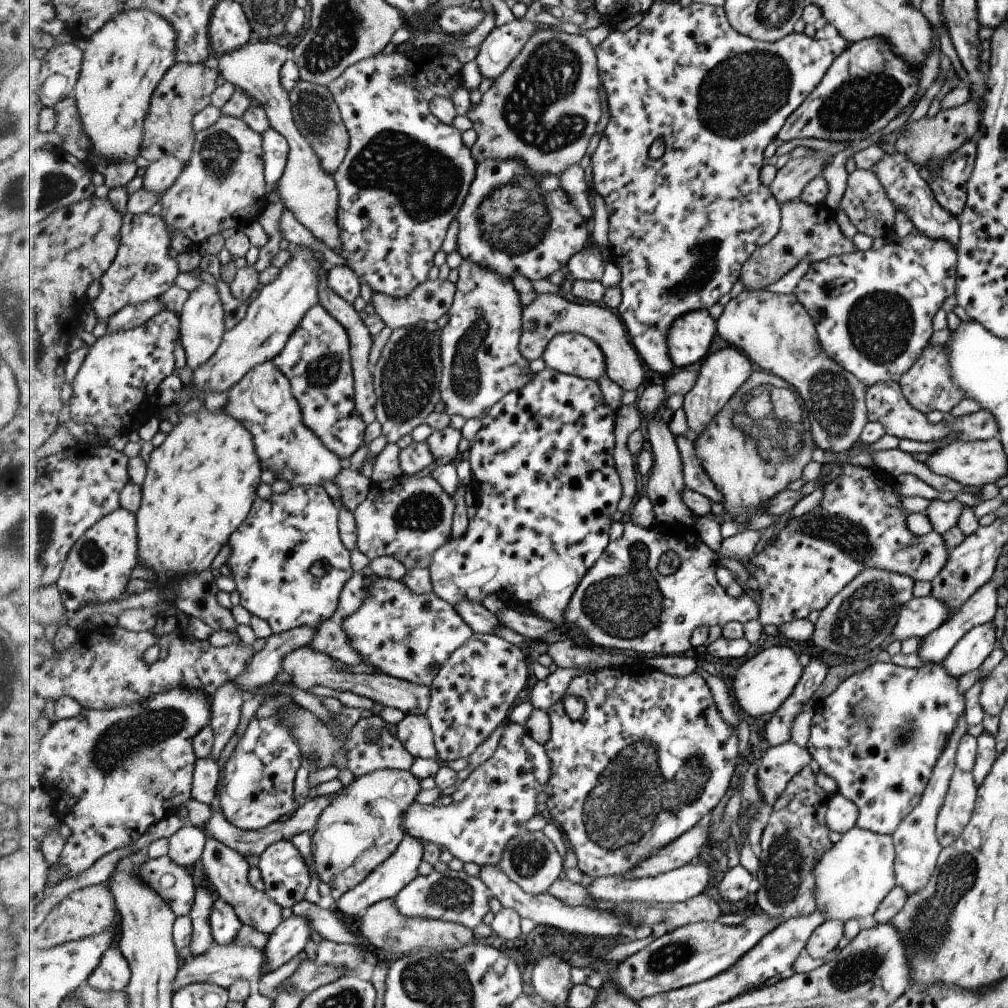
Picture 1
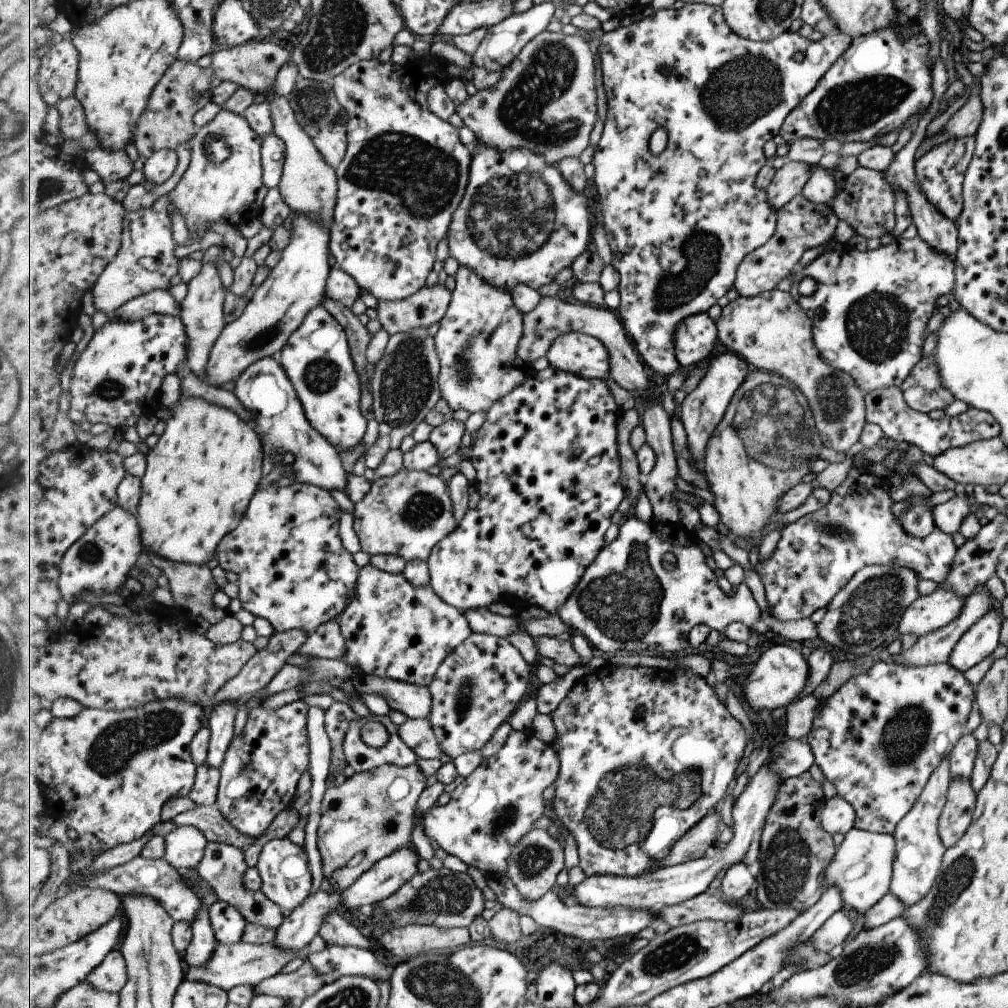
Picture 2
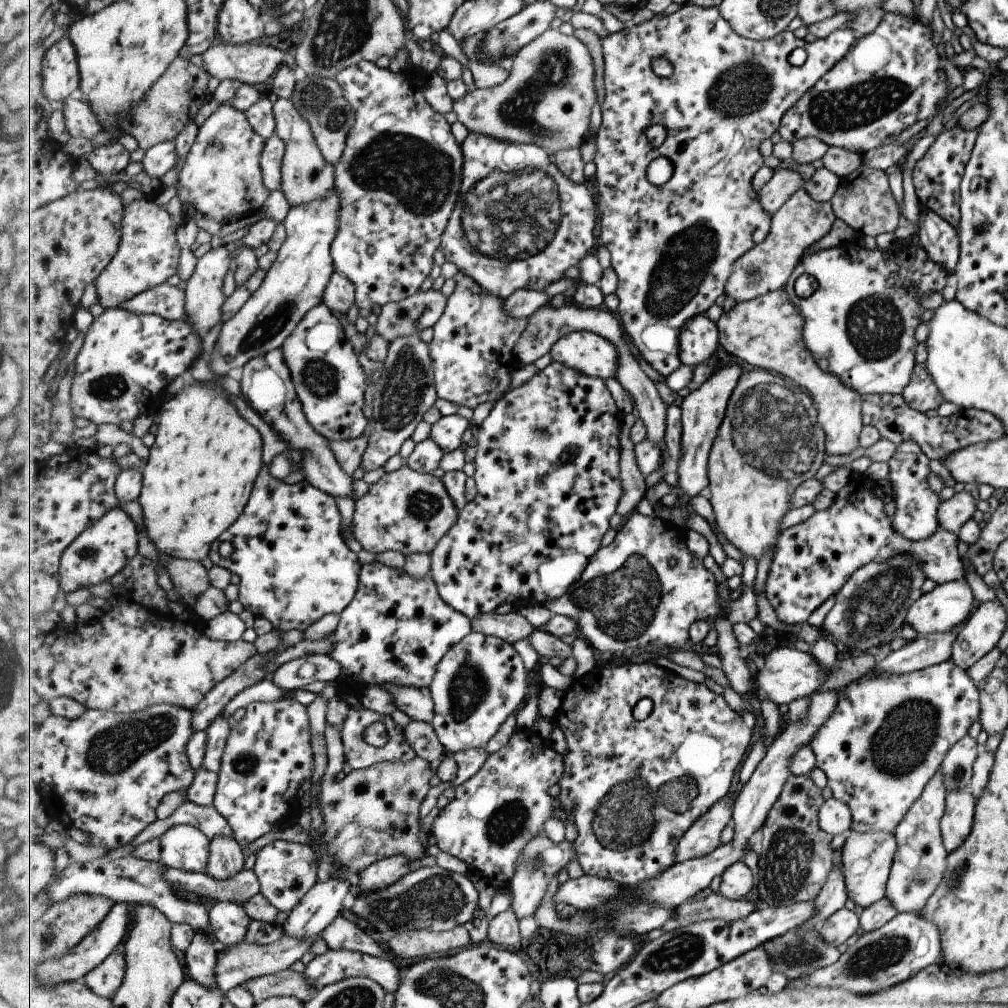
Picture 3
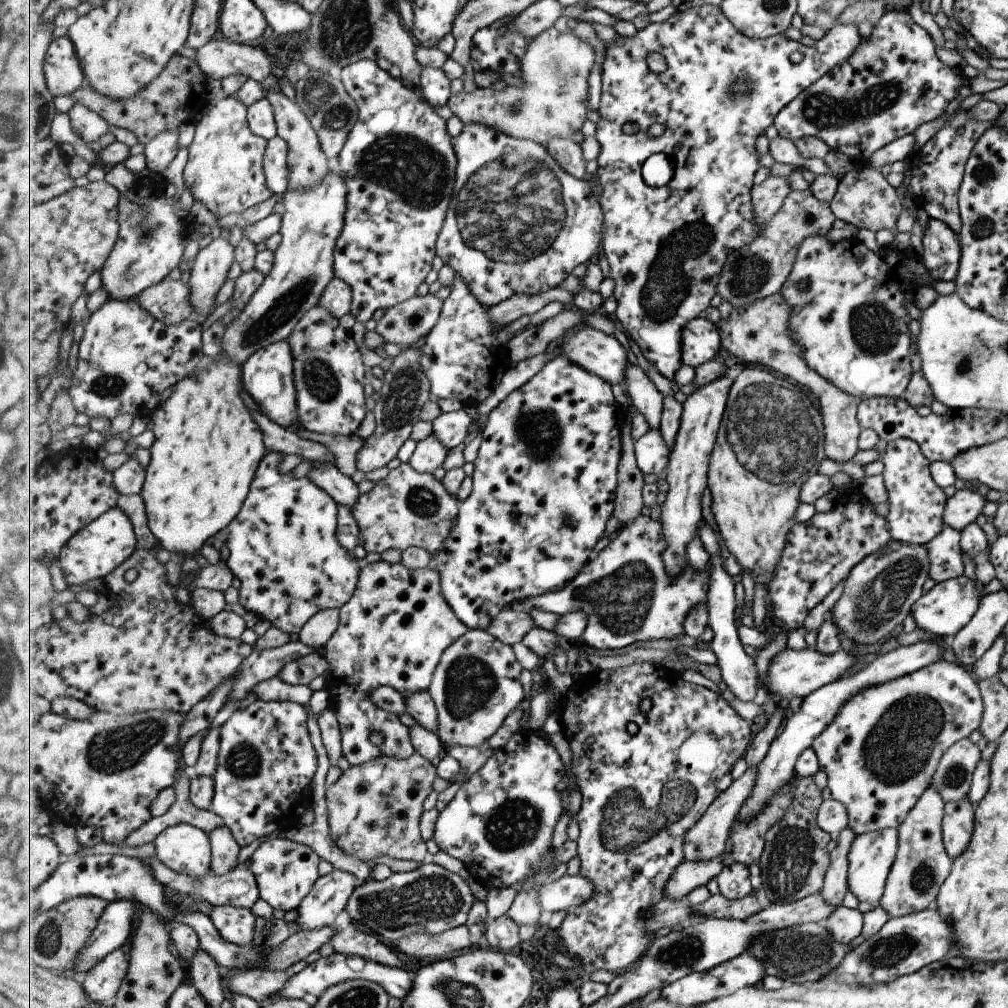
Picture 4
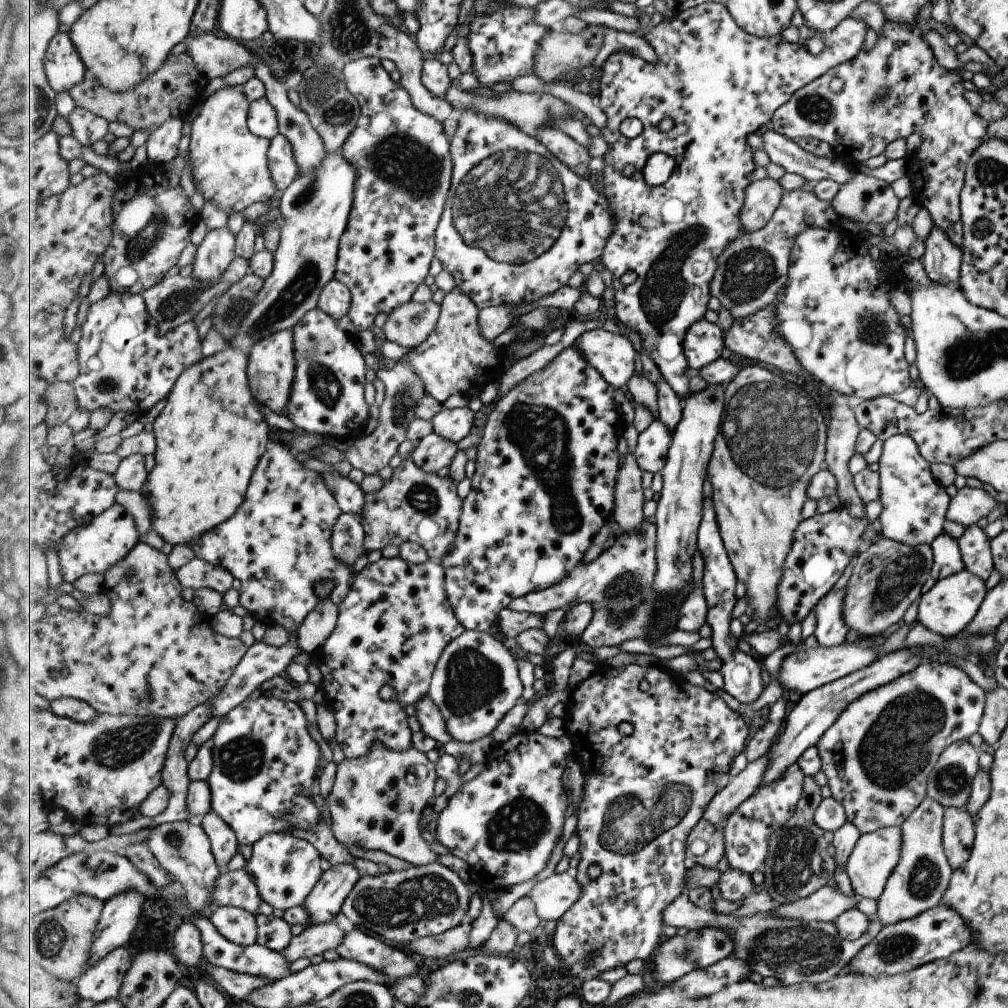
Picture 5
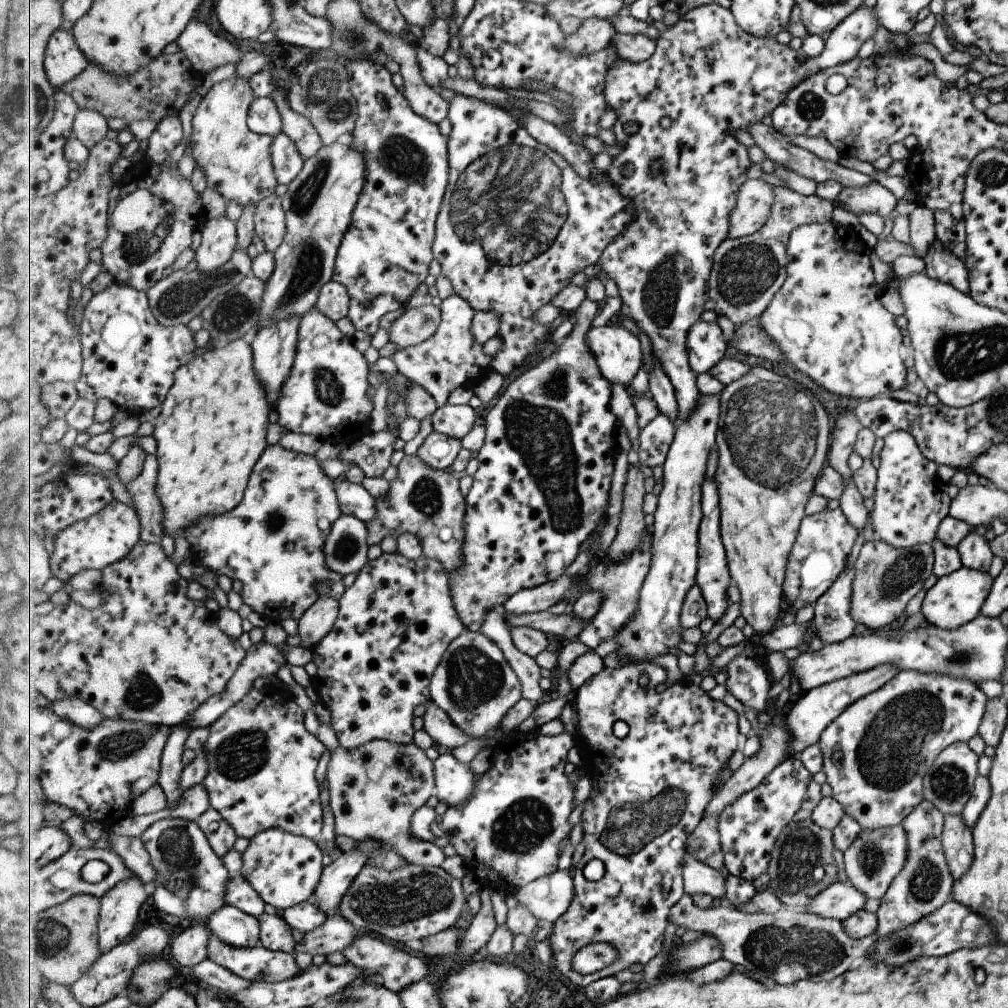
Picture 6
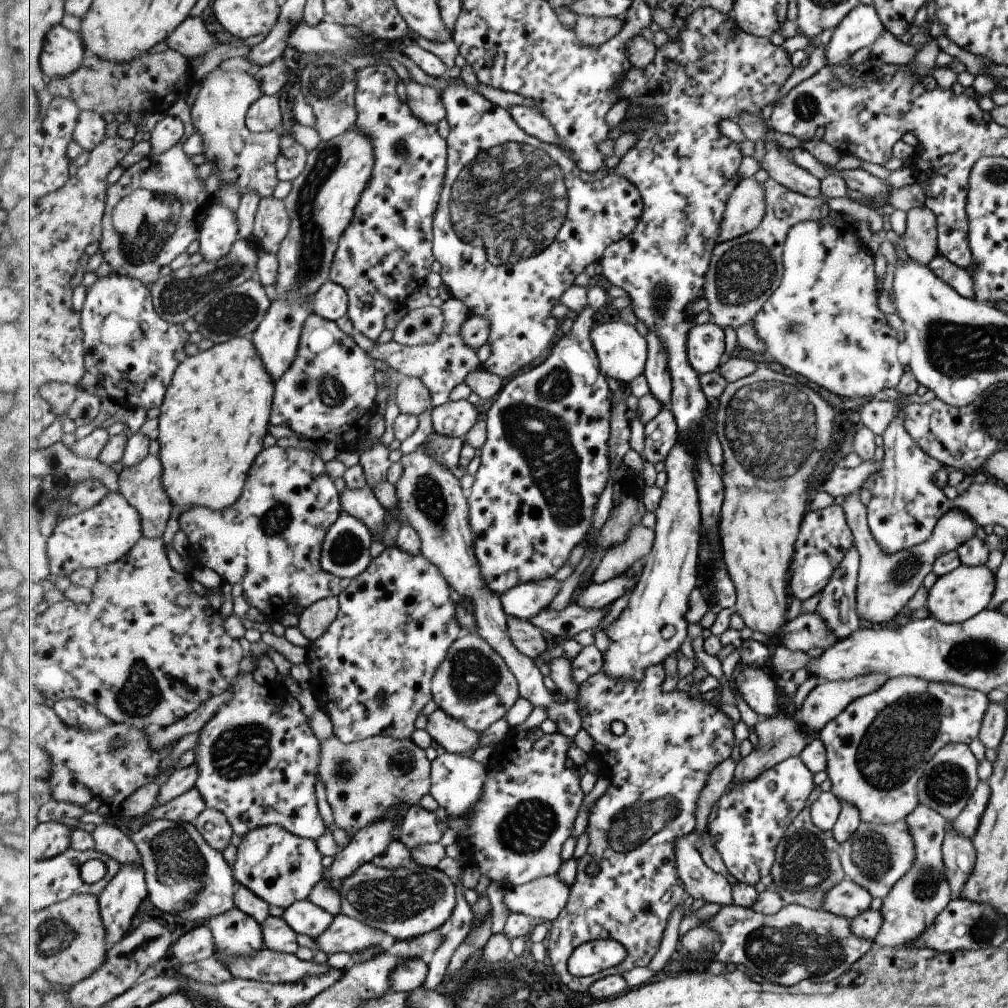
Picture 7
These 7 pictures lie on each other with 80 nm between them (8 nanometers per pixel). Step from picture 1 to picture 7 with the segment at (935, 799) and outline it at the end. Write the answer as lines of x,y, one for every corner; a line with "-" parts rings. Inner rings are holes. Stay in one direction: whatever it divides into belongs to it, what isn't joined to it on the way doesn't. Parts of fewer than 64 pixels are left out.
918,805
904,818
914,842
914,862
910,870
894,882
881,899
878,913
882,921
875,935
875,946
899,947
918,938
951,899
950,888
944,875
940,846
946,833
947,821
932,808

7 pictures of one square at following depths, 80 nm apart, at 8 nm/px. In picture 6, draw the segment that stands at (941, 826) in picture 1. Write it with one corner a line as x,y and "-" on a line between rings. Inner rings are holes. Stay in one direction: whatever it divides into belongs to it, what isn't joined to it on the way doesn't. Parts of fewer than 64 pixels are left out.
947,813
944,816
940,839
941,848
954,881
962,877
971,864
973,852
970,828
963,822
960,814

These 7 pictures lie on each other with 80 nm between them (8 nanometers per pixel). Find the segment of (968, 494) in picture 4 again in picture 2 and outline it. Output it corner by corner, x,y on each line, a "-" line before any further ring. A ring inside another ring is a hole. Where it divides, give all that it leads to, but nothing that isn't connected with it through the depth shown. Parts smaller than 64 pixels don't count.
952,497
944,503
932,506
931,514
935,528
945,534
951,535
957,532
961,521
969,514
968,497

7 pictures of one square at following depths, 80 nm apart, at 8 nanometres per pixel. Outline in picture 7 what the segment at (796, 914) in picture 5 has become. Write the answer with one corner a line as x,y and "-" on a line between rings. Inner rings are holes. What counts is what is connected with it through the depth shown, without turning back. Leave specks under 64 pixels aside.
845,876
825,894
825,900
819,909
849,920
867,910
871,899
864,888

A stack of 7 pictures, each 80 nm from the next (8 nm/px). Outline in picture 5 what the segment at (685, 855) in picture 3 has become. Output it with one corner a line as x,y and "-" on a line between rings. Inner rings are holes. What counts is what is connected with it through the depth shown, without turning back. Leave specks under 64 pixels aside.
767,755
752,761
735,777
729,781
729,784
719,791
719,794
711,800
703,818
699,821
699,824
691,831
688,842
693,840
704,840
708,845
708,849
701,856
693,856
691,851
687,852
688,862
691,864
703,865
704,867
715,869
717,864
721,862
721,858
726,856
726,838
725,838
725,826
726,822
731,818
731,815
739,808
739,805
743,804
748,798
751,798
762,786
763,777
767,770
770,758

